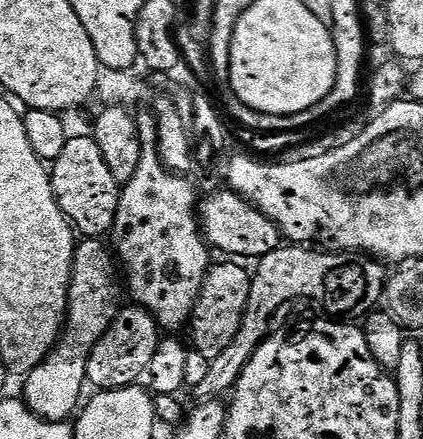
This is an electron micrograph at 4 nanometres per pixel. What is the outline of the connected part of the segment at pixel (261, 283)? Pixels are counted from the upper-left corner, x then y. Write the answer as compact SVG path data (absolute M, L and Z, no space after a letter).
M287 243L284 244L282 247L275 249L269 255L265 255L264 257L258 258L257 264L259 265L256 269L253 269L253 276L251 278L251 290L249 291L249 303L245 307L245 315L241 319L241 331L237 331L237 339L229 348L225 351L221 351L221 355L217 355L216 357L211 358L211 366L209 367L209 375L205 375L205 379L200 385L194 386L193 393L196 393L196 398L199 399L219 399L222 398L224 395L230 394L232 390L234 390L235 385L239 382L239 376L241 375L241 371L245 371L245 367L249 363L249 359L253 359L253 355L257 351L257 347L262 343L265 338L272 332L273 324L271 325L271 320L275 317L275 312L278 311L282 305L287 305L290 301L316 301L317 304L320 305L322 312L327 315L343 315L339 313L351 313L354 311L355 308L358 307L361 311L360 314L366 315L372 310L376 308L375 305L384 300L385 297L385 290L387 288L387 282L389 278L389 270L388 266L384 264L382 260L376 259L370 255L364 255L358 251L330 251L331 253L322 253L319 249L307 249L311 247L304 247L302 244L299 243Z

